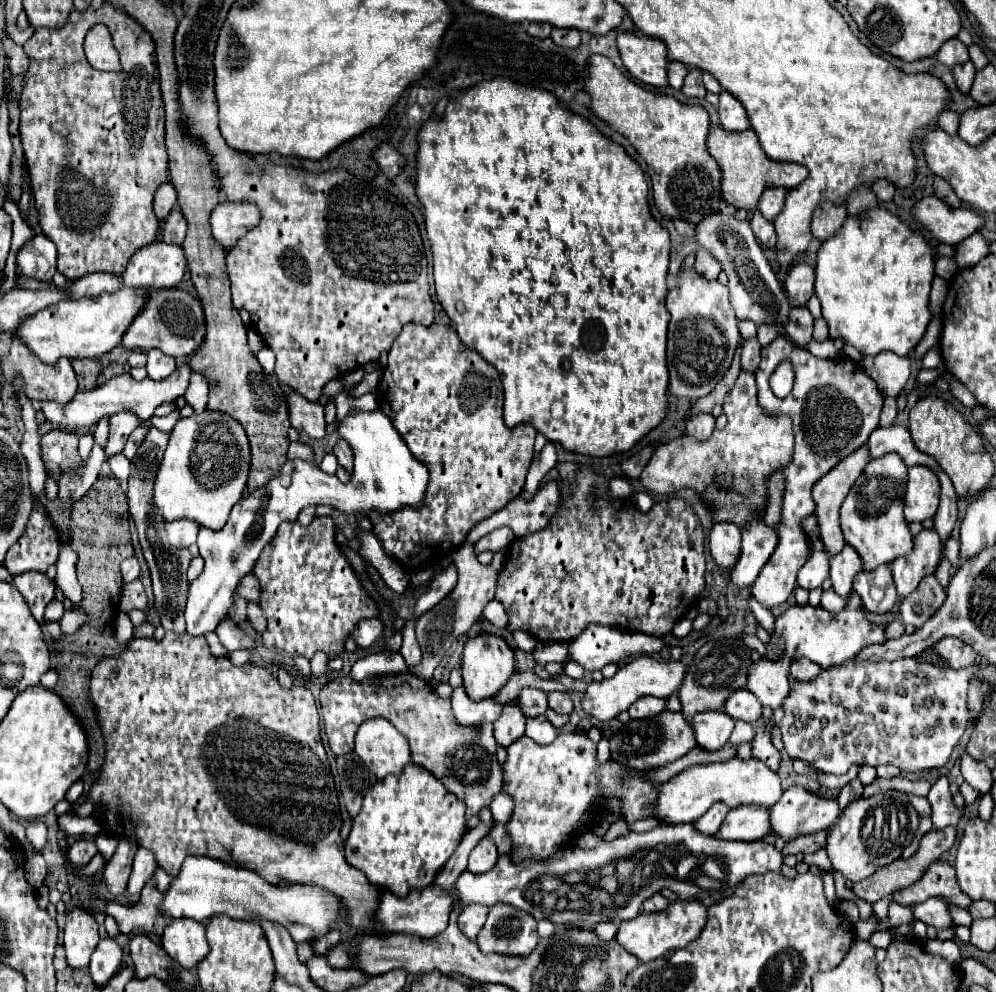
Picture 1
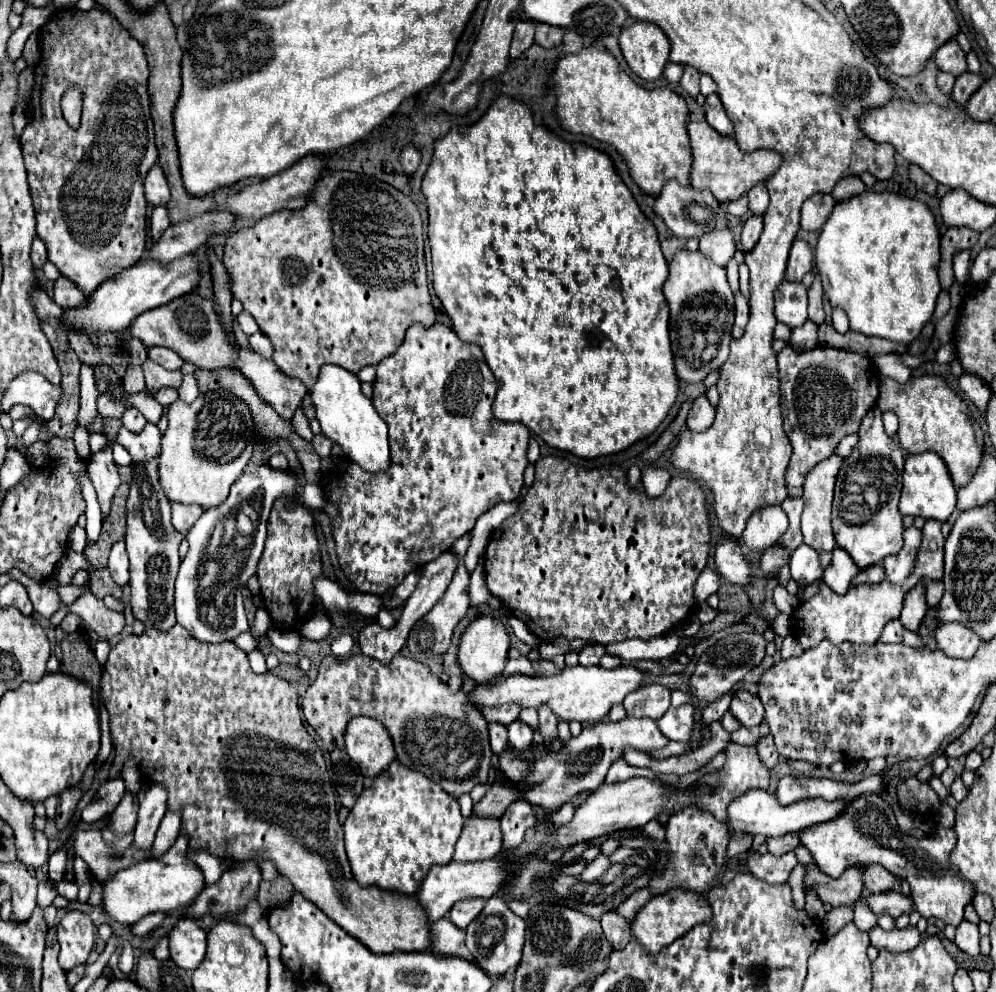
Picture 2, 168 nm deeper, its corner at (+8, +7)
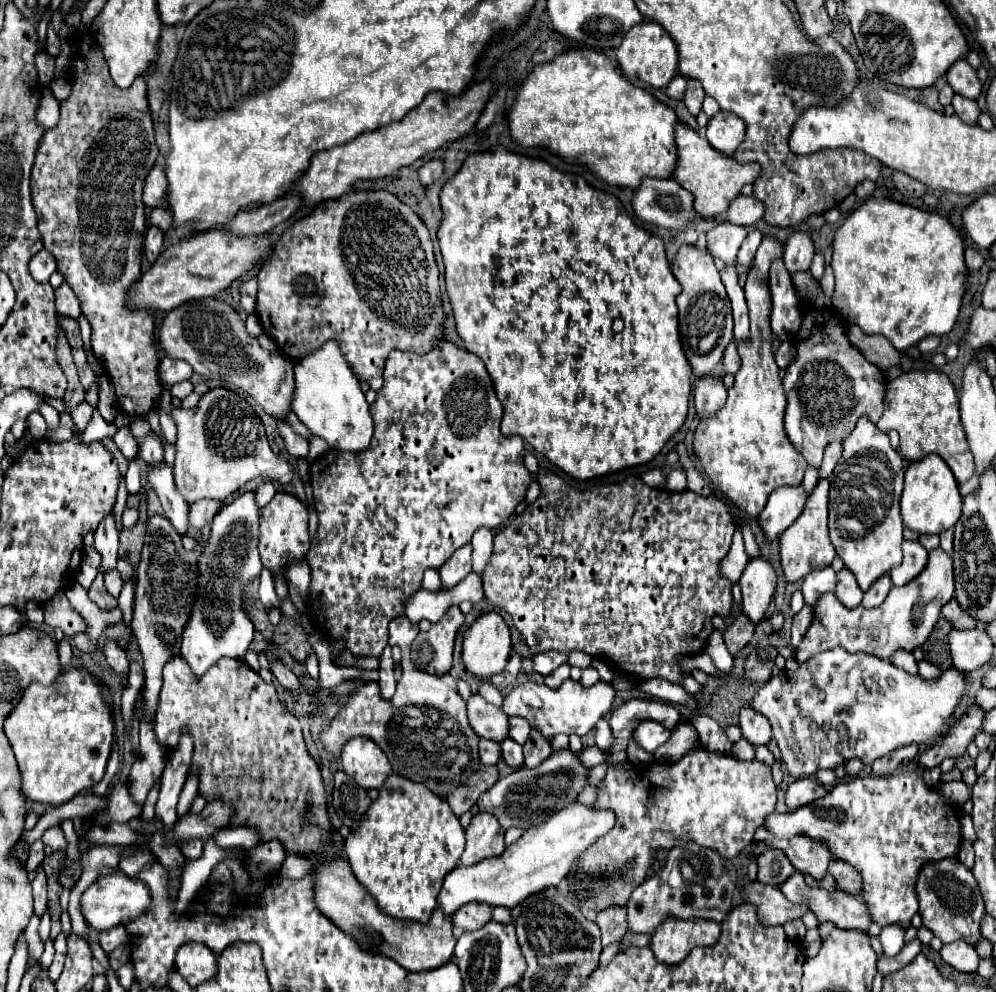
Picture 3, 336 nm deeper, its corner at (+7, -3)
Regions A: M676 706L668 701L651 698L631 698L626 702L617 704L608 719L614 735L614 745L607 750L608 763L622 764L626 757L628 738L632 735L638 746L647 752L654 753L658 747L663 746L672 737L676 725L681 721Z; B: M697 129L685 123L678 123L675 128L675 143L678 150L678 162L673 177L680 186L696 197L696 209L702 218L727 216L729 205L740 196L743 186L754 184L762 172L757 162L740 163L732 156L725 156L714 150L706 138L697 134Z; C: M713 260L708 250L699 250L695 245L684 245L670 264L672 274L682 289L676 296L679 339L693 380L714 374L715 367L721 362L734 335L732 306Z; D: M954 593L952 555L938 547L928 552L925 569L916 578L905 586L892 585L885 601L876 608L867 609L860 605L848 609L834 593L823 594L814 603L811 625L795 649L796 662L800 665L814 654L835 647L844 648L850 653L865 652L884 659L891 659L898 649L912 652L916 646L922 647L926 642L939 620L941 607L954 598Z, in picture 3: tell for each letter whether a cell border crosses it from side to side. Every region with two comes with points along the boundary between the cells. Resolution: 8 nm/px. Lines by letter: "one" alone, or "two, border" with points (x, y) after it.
A: two, border (674, 727), (669, 728), (657, 721), (647, 720), (643, 721), (632, 734)
B: one
C: one
D: one

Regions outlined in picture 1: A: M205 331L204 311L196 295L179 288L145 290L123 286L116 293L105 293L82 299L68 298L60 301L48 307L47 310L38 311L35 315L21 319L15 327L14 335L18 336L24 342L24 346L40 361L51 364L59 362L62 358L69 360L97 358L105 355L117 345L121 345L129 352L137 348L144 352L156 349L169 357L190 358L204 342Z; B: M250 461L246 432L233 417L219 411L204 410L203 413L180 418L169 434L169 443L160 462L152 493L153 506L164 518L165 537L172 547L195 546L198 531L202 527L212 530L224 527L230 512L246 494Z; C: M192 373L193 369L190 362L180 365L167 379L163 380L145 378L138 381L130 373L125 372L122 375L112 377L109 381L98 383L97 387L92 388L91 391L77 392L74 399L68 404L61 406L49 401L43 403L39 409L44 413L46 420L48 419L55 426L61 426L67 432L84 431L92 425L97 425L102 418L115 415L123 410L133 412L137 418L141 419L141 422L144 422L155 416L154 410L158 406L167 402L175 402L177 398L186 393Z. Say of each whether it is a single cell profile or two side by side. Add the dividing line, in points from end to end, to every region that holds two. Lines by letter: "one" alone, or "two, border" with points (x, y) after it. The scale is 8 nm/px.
A: two, border (147, 290), (141, 309), (131, 319), (121, 335), (121, 344)
B: two, border (165, 522), (178, 518), (187, 518), (201, 527)
C: one

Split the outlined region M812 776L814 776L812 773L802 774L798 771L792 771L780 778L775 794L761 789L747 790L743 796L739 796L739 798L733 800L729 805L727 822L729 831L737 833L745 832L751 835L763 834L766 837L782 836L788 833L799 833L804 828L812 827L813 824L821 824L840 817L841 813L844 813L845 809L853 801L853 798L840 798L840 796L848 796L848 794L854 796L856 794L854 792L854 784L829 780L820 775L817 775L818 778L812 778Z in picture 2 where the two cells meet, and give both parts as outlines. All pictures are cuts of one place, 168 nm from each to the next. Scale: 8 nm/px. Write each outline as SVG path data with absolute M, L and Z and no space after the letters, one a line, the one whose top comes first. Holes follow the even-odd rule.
M792 771L791 773L780 778L776 799L783 805L796 803L798 800L807 798L821 798L831 801L839 799L840 796L854 796L854 784L847 782L837 782L817 775L818 778L812 778L814 774L802 774L801 772Z
M750 789L733 800L728 808L727 827L731 832L745 832L751 835L761 835L766 837L782 836L788 833L799 833L804 828L812 827L813 824L821 824L834 820L844 813L853 798L839 798L831 801L821 798L807 798L798 800L796 803L783 805L778 802L775 794L766 790Z

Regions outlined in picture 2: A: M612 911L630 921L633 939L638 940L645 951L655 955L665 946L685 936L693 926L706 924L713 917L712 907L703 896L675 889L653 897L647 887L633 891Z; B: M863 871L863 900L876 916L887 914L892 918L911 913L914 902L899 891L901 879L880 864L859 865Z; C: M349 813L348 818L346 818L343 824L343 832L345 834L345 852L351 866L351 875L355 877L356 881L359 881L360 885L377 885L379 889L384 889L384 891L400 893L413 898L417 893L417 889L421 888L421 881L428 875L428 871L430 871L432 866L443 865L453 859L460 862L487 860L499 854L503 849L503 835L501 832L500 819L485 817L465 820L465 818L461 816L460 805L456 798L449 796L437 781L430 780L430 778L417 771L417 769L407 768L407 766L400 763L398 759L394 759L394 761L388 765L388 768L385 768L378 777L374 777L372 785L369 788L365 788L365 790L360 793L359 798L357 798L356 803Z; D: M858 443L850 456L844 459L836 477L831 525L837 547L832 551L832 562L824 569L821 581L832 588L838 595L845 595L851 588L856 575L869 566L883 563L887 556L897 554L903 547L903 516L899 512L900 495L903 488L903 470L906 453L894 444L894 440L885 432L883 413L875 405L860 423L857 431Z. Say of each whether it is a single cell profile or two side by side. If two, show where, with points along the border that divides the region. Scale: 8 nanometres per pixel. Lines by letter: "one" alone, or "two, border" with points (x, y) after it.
A: two, border (653, 897), (640, 909), (630, 921)
B: two, border (898, 890), (894, 888), (877, 893), (864, 892)
C: two, border (466, 820), (455, 841), (453, 858)
D: two, border (837, 547), (841, 547), (860, 570)

